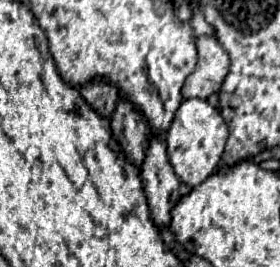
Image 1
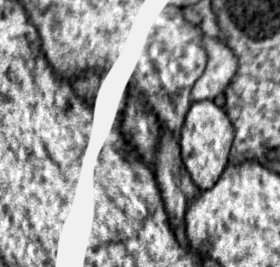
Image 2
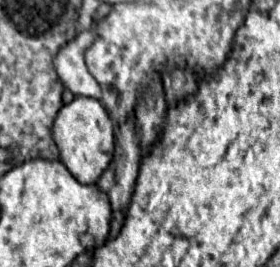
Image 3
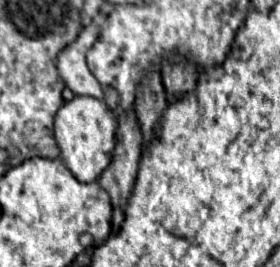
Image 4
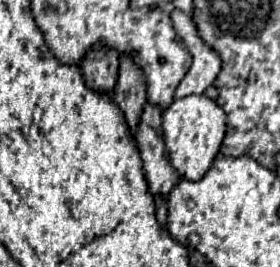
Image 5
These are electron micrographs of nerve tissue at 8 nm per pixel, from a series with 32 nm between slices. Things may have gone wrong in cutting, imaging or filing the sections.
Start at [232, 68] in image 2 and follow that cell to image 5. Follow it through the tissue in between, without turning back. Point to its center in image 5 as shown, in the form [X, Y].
[205, 64]

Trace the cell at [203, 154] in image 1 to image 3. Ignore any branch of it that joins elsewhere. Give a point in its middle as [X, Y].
[84, 131]

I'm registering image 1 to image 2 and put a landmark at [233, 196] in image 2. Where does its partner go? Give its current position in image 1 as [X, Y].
[224, 193]

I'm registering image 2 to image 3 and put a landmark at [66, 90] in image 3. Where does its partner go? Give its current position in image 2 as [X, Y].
[221, 92]

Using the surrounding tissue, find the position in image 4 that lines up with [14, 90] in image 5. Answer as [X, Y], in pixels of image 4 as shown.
[265, 90]

